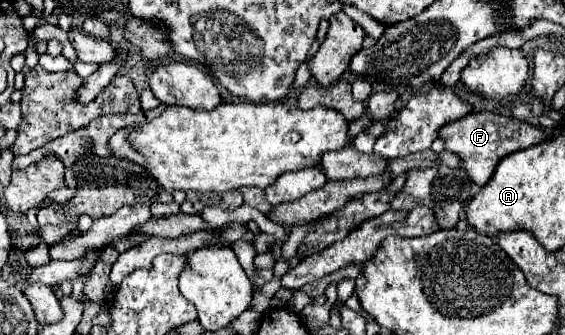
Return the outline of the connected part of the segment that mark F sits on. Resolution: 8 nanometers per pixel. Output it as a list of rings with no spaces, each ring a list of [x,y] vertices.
[[[480,111],[480,113],[470,113],[464,119],[444,125],[444,129],[440,129],[440,137],[444,139],[446,149],[462,157],[462,167],[470,173],[470,179],[476,185],[486,185],[492,173],[496,171],[496,165],[506,155],[546,141],[546,131],[514,117],[504,117],[492,111]]]

